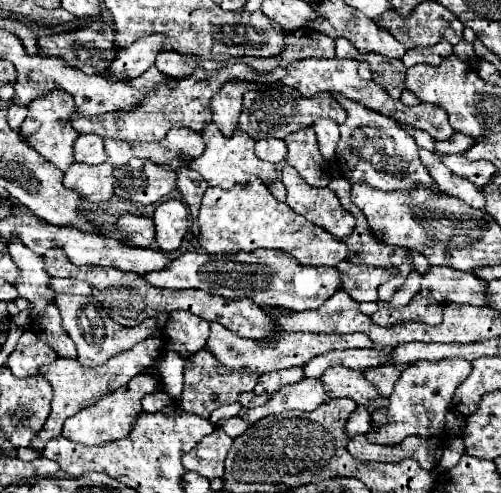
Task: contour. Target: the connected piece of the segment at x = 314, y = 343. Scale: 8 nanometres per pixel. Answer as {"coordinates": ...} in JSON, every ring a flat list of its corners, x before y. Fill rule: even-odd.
{"coordinates":[[212,323,210,339,206,343,206,349,212,351,212,355,228,369,250,369,258,373,278,371,278,369,290,369,298,365,306,365,312,357,318,357,322,353,328,353,332,349,364,349,374,347,374,343,364,333,352,333,352,335,322,335,322,333,286,333,276,347,264,347,258,345,252,339,242,339,236,333,228,331,220,323]]}

